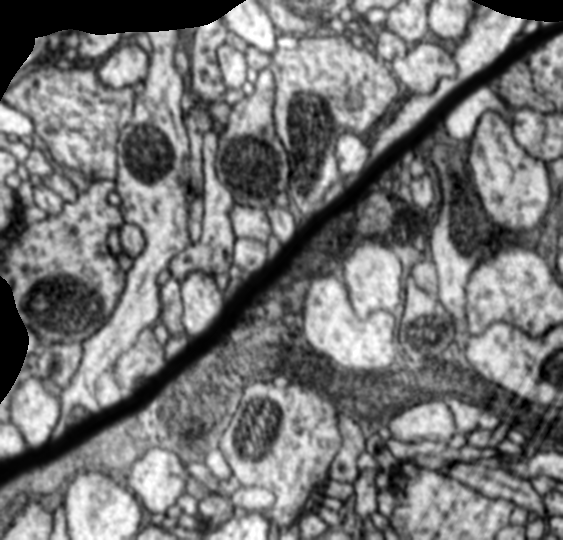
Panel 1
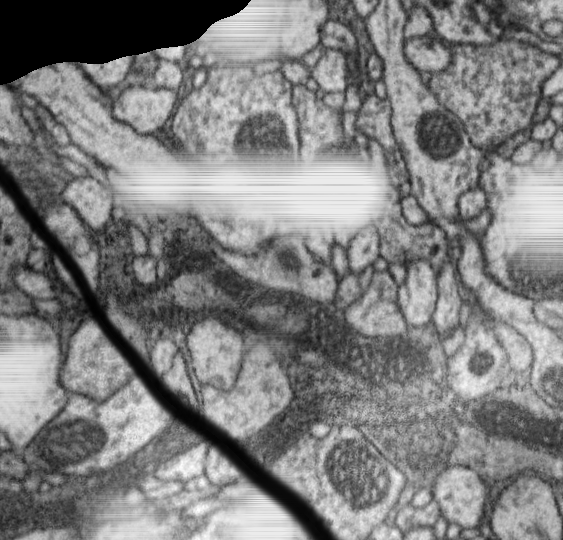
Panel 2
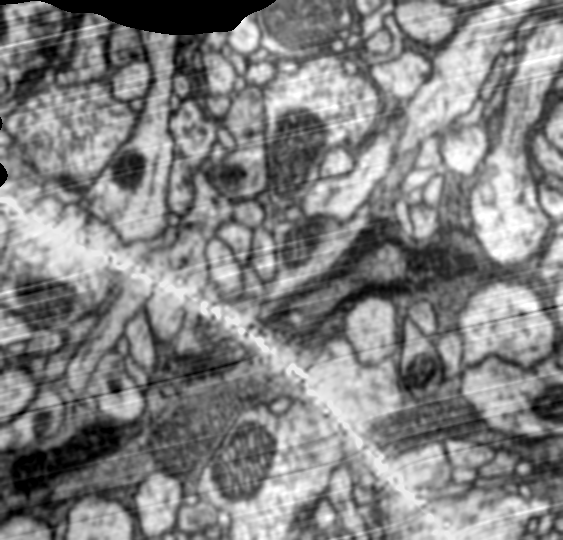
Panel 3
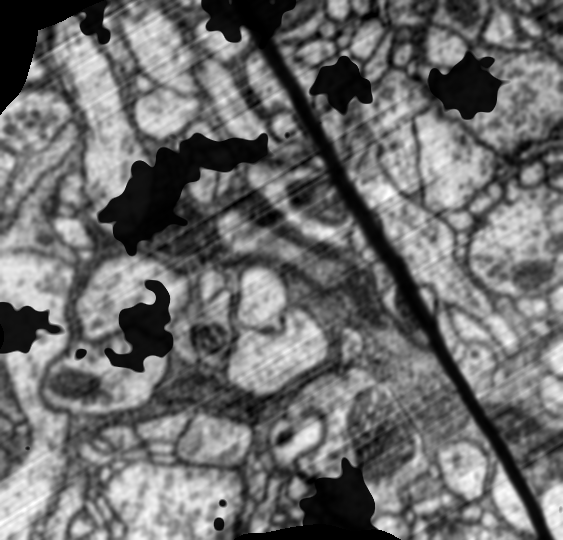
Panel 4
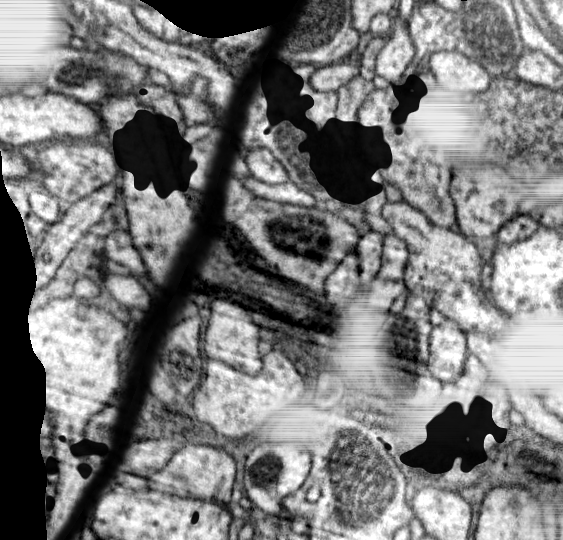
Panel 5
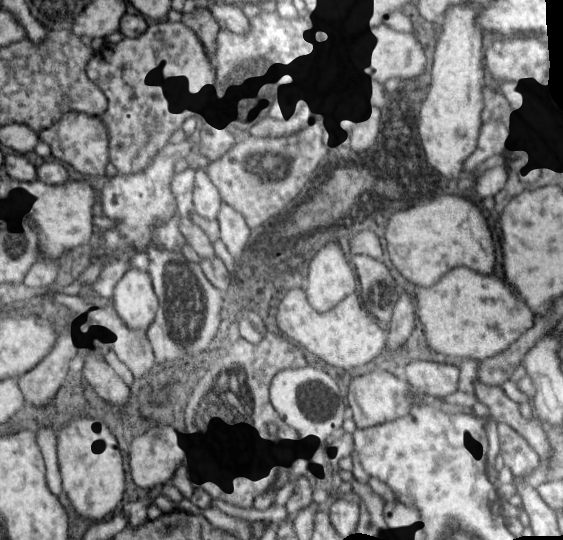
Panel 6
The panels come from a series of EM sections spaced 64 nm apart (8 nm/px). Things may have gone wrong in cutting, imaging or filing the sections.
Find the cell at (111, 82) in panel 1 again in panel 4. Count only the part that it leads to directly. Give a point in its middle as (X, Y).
(440, 48)

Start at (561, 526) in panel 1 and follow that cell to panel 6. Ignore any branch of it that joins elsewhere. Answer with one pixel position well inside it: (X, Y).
(553, 493)

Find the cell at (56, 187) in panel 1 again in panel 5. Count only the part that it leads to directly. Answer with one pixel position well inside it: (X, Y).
(557, 215)

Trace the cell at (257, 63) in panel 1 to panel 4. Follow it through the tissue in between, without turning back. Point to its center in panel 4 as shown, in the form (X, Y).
(318, 51)

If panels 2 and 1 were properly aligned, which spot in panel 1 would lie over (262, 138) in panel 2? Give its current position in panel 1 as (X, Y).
(312, 118)

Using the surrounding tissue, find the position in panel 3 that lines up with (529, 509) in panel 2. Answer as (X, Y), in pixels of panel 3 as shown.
(90, 533)

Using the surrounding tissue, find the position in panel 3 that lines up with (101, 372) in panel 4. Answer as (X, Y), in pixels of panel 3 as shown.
(526, 393)

